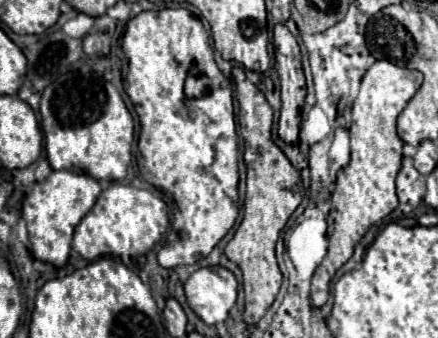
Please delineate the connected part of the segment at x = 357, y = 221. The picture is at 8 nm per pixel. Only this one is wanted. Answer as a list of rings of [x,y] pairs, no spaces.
[[[388,60],[374,62],[360,82],[360,92],[352,104],[350,162],[336,176],[336,188],[332,192],[332,206],[327,219],[330,246],[326,258],[312,276],[312,304],[316,308],[326,304],[332,276],[344,262],[350,260],[354,246],[362,240],[370,226],[378,224],[398,206],[394,180],[402,164],[402,140],[396,132],[396,118],[416,94],[420,84],[422,74],[418,70],[400,68]]]

